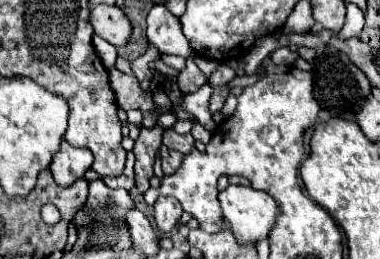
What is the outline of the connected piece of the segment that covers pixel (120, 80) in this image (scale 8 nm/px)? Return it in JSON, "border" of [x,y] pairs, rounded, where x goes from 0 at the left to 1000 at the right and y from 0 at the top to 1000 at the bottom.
{"border":[[[282,259],[282,282],[287,282],[287,320],[292,320],[303,375],[308,375],[308,405],[324,429],[366,421],[376,436],[376,467],[371,467],[376,490],[403,490],[413,459],[392,444],[392,429],[403,421],[397,367],[376,359],[376,344],[366,336],[366,313],[355,297],[339,297],[303,259]]]}

